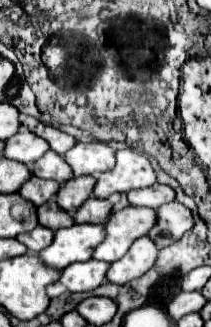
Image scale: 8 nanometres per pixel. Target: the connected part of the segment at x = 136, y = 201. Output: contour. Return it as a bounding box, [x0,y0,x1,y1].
[128,184,174,208]

